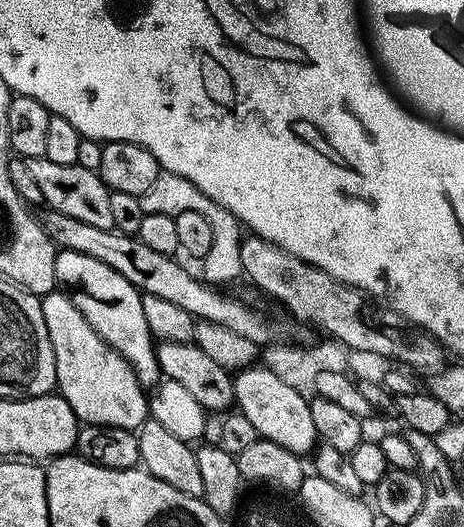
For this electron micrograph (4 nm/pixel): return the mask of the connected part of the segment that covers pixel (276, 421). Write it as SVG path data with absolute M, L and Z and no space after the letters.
M254 363L248 369L240 370L233 377L234 402L236 408L255 426L258 438L279 443L287 451L298 455L312 454L319 444L315 422L311 419L309 401L290 384L283 383L278 376L265 368L264 364Z

